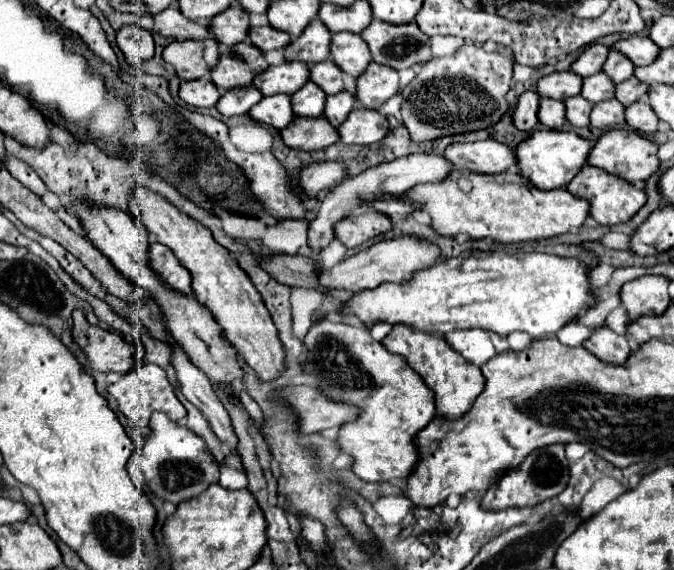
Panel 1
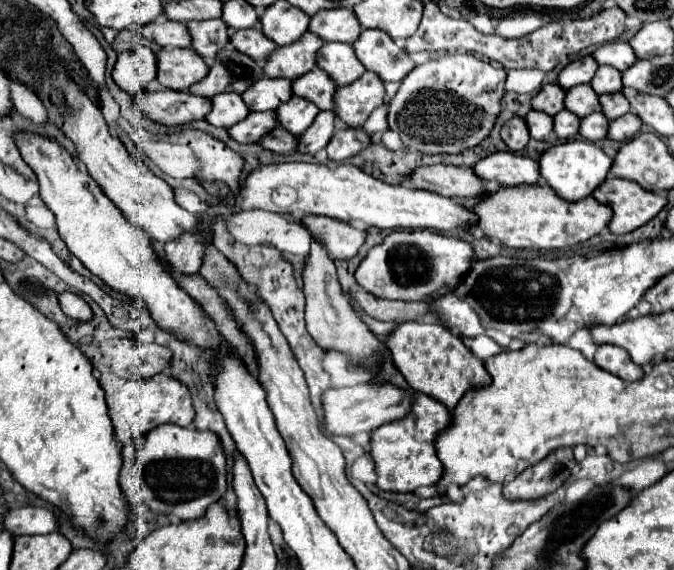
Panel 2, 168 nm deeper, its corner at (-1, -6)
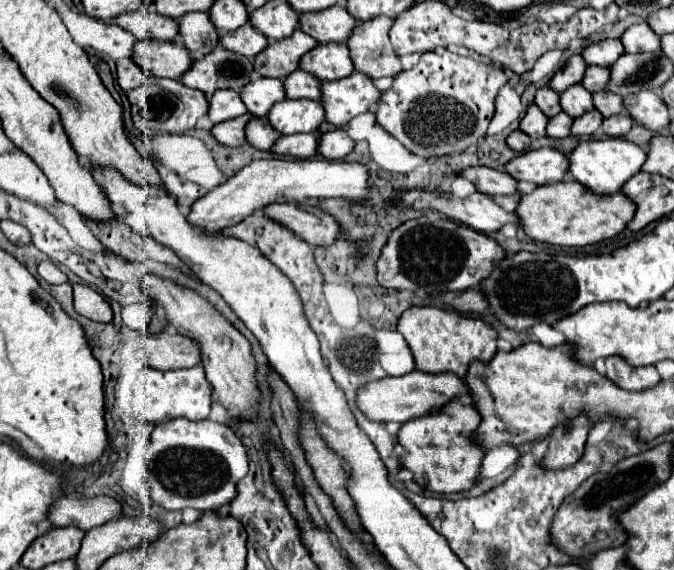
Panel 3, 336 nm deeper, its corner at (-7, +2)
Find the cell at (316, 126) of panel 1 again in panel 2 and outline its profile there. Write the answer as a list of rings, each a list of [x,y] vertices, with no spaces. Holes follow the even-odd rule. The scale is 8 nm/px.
[[[278,126],[276,130],[272,130],[270,134],[266,134],[260,144],[276,154],[294,154],[298,152],[298,138],[294,134],[290,134],[288,130],[284,130],[282,126]]]

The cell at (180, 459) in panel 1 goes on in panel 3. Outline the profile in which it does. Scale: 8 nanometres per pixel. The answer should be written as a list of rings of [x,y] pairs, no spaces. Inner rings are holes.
[[[174,418],[172,422],[158,424],[152,432],[152,440],[148,446],[148,486],[152,492],[152,500],[166,510],[182,510],[182,508],[196,508],[196,510],[214,510],[222,504],[228,504],[236,496],[236,484],[248,474],[248,458],[240,438],[234,430],[226,424],[218,424],[212,420],[188,422],[186,418]]]

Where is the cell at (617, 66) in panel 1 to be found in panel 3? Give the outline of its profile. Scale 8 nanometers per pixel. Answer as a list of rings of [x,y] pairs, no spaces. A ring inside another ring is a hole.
[[[590,66],[582,78],[582,86],[588,90],[588,92],[598,92],[598,90],[604,90],[604,82],[608,82],[608,68],[604,66]]]

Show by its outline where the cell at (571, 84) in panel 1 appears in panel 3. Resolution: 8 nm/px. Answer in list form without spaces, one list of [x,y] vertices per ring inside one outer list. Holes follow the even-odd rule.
[[[544,86],[544,88],[540,88],[538,92],[536,92],[536,106],[548,116],[548,118],[552,118],[554,114],[558,114],[560,112],[560,102],[558,102],[558,94],[554,92],[554,90],[548,90],[548,86]]]

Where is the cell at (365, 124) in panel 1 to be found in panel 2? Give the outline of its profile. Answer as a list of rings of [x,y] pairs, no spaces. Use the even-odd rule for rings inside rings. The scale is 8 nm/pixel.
[[[340,128],[334,132],[332,140],[326,146],[330,160],[344,160],[362,152],[370,142],[370,134],[364,128]]]

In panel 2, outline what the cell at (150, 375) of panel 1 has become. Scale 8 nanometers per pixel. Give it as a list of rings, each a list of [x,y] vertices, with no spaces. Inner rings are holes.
[[[160,372],[156,376],[152,376],[150,380],[128,380],[120,390],[118,396],[122,398],[130,428],[134,436],[144,436],[148,434],[148,430],[160,426],[160,424],[178,424],[178,426],[190,426],[192,418],[194,418],[194,410],[192,410],[192,400],[190,400],[190,392],[188,388],[174,380],[170,374]]]

